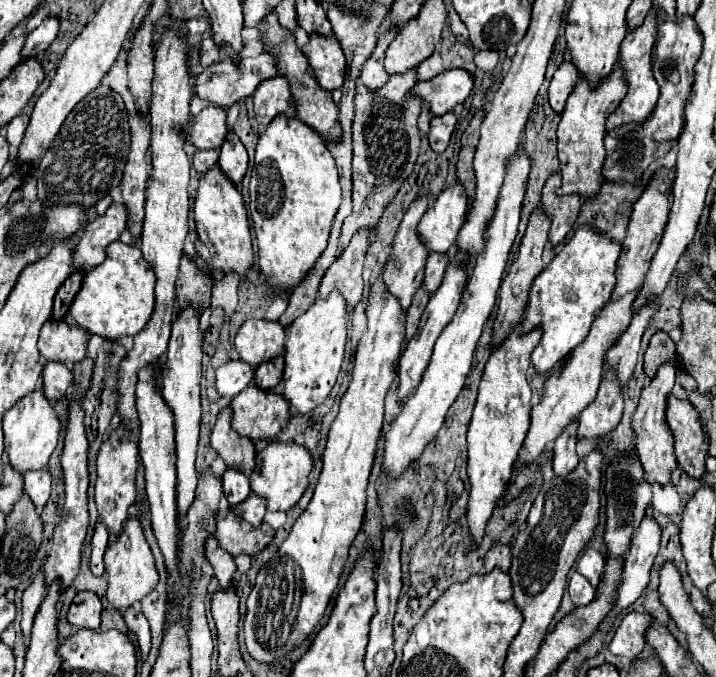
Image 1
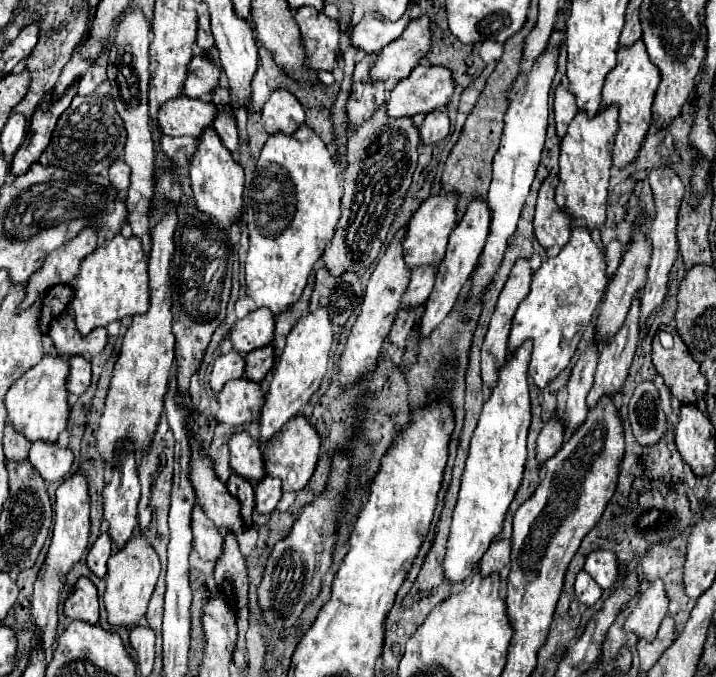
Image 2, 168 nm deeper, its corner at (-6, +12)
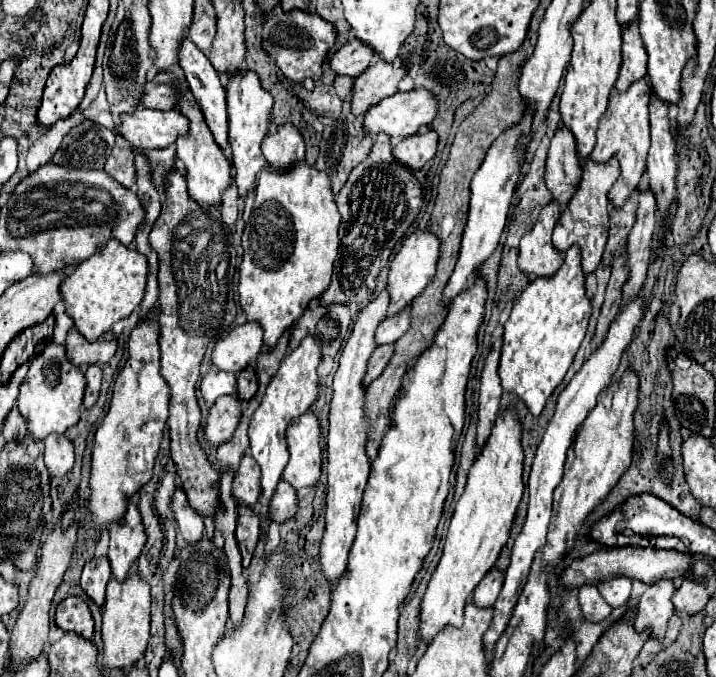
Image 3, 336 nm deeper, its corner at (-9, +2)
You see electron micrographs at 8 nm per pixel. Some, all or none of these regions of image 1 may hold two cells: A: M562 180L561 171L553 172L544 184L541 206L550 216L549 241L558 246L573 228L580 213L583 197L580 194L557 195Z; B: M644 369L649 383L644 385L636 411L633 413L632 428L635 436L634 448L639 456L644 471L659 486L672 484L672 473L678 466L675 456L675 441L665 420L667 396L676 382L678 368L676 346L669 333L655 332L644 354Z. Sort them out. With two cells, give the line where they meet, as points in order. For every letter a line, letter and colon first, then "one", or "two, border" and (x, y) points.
A: one
B: two, border (675, 360), (662, 363), (649, 379)

